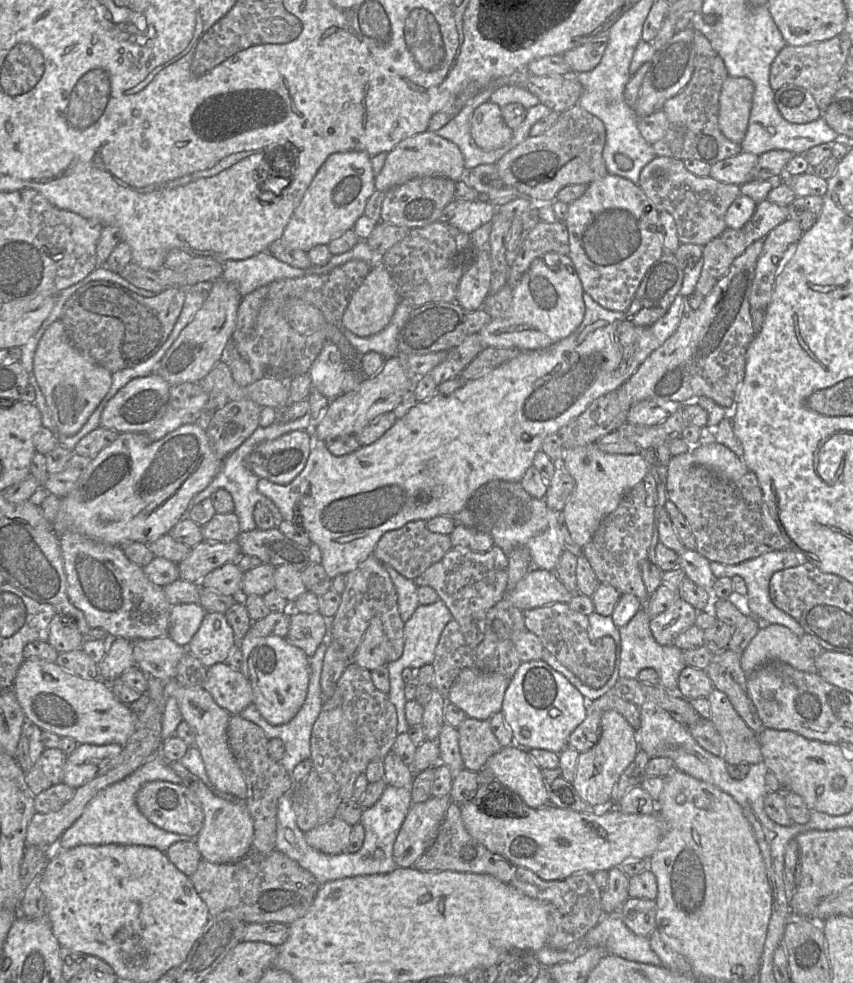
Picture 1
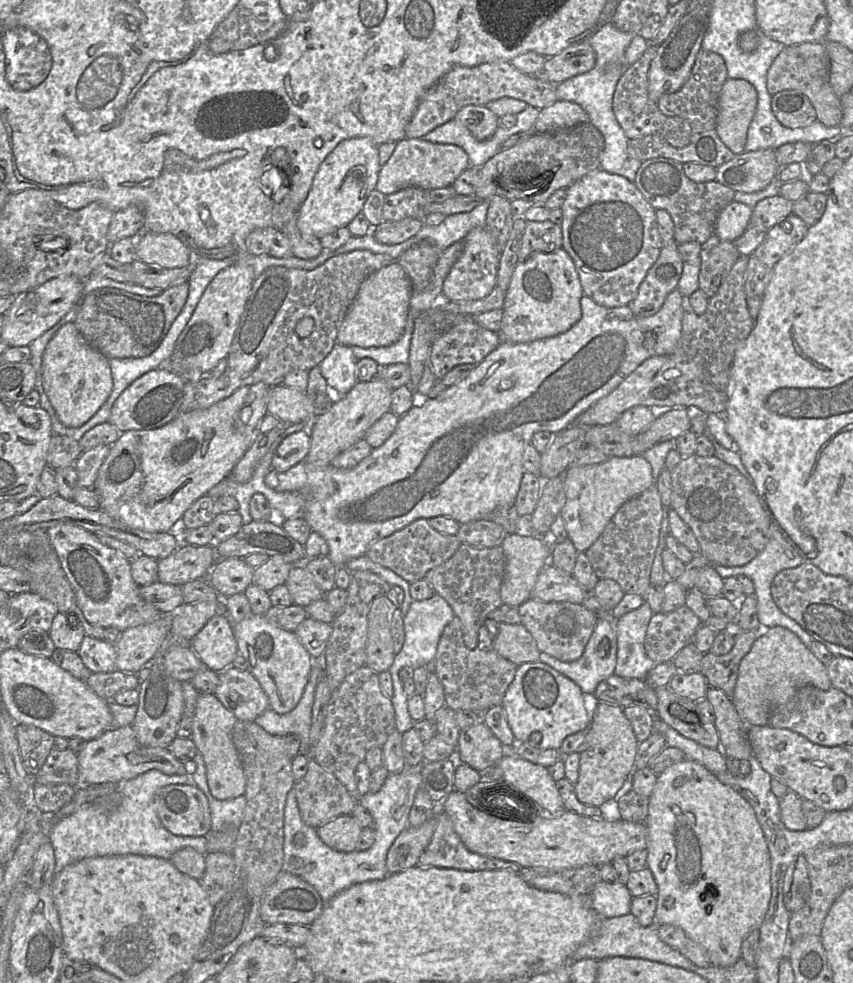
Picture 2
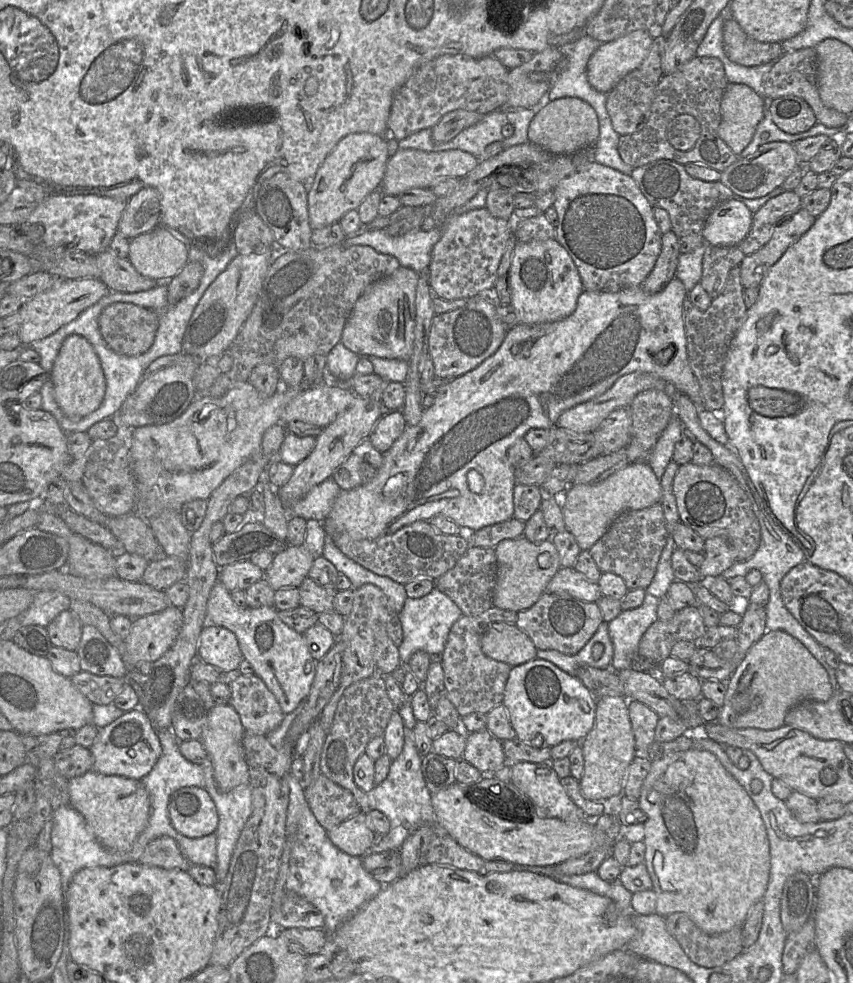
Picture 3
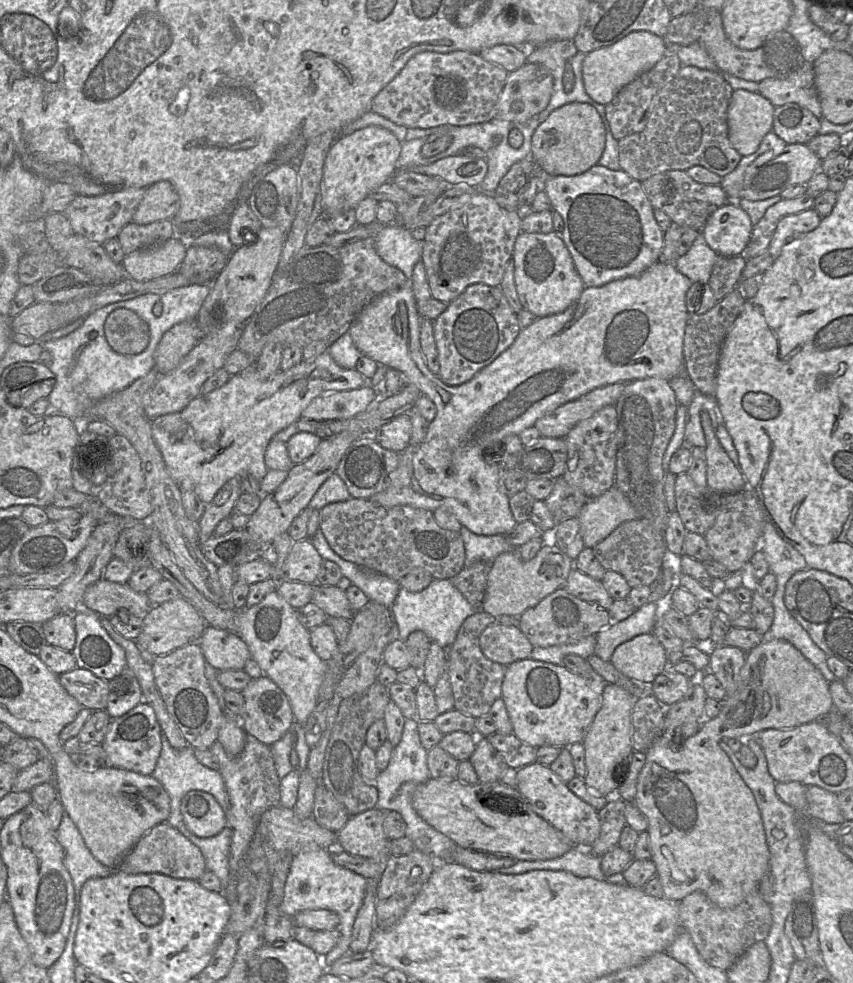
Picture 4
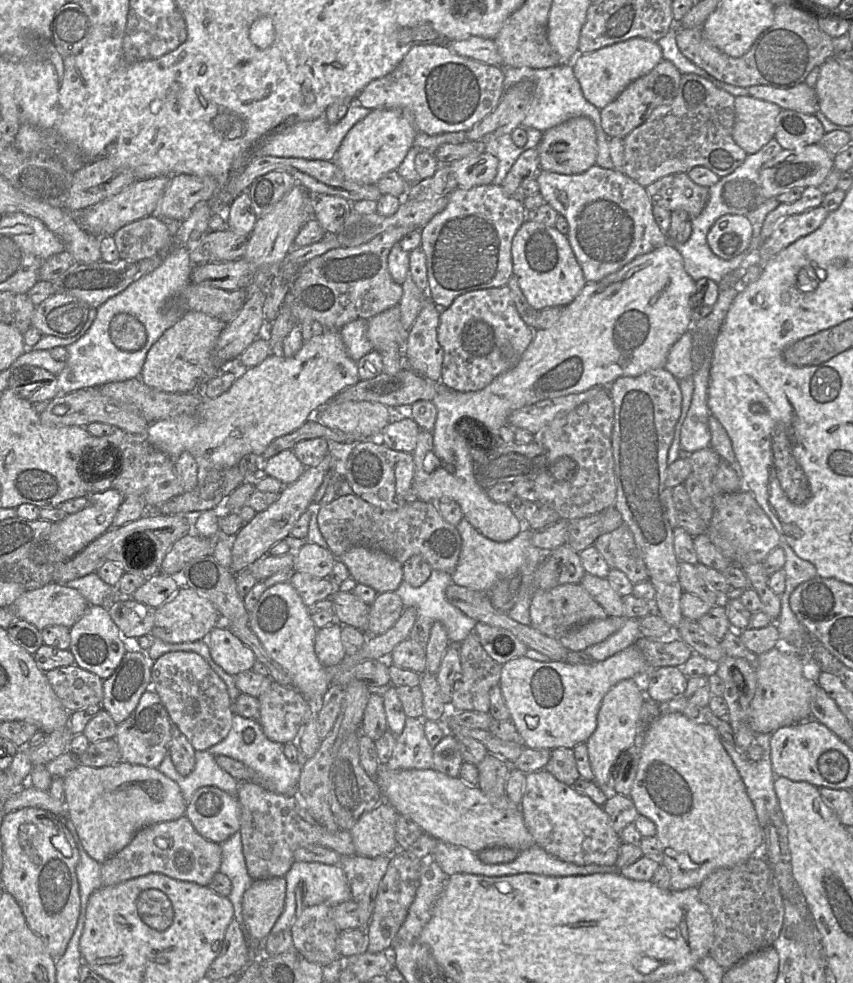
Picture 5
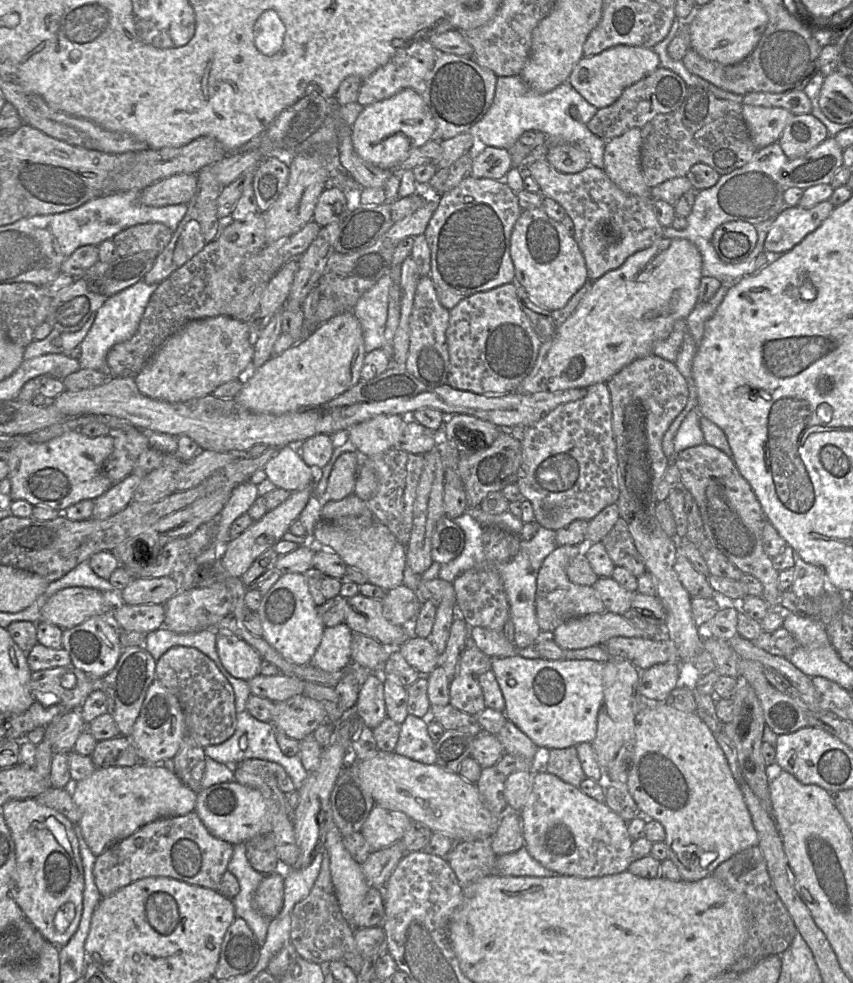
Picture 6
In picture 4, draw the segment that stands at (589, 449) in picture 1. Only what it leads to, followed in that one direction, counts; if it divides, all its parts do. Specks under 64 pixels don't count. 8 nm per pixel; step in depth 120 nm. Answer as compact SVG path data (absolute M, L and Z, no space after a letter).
M615 486L602 495L589 499L578 516L584 546L593 548L621 523L640 516L628 498Z

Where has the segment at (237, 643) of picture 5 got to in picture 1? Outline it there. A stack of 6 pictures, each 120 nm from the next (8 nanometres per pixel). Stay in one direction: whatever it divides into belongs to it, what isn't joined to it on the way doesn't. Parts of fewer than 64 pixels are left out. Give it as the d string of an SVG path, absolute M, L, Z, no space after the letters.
M210 611L205 613L199 629L187 645L187 650L208 668L217 663L226 663L235 645L237 641L225 613Z

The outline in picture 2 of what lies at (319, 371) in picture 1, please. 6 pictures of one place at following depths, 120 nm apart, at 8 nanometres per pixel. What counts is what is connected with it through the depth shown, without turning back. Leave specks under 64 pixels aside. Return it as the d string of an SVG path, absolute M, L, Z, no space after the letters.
M336 342L318 365L335 397L346 395L357 383L357 362L358 359L350 346Z

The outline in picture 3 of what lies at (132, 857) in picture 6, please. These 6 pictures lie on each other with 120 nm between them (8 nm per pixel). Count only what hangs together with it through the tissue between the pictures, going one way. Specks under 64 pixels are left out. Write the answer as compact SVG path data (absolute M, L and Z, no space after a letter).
M168 836L151 841L140 856L138 863L166 870L186 871L190 867L190 863L182 855L177 842Z

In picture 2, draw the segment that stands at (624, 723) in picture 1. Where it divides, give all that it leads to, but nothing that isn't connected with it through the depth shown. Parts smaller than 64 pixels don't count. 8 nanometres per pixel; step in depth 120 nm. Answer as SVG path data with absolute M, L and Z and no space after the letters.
M606 702L591 704L591 723L580 750L579 776L575 783L578 800L589 806L600 807L615 800L628 786L639 742L623 708Z

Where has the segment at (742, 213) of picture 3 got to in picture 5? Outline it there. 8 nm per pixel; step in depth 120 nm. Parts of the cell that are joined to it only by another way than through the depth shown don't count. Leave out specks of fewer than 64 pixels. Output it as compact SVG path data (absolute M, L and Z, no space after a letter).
M726 214L710 228L707 242L716 256L731 260L749 247L752 235L752 225L747 216Z

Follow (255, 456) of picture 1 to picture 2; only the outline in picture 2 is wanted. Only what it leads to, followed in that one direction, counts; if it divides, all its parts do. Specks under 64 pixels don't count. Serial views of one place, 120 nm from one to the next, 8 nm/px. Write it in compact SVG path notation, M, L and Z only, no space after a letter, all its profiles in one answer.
M309 429L289 434L281 441L273 454L272 469L278 472L286 472L306 459L310 447L311 435Z

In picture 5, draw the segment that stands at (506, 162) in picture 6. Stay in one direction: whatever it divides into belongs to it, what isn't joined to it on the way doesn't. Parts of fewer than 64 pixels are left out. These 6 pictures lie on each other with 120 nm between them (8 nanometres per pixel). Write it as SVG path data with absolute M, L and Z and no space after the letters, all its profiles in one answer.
M484 152L473 157L465 157L449 164L458 188L469 190L476 186L491 184L497 174L498 159Z

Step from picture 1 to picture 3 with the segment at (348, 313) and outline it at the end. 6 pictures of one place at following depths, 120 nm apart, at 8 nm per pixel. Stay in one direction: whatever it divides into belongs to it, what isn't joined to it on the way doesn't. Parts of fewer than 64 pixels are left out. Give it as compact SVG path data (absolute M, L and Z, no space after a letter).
M400 266L391 275L371 283L357 299L342 332L341 342L360 357L376 356L409 362L413 353L416 325L416 288L420 278L416 271Z

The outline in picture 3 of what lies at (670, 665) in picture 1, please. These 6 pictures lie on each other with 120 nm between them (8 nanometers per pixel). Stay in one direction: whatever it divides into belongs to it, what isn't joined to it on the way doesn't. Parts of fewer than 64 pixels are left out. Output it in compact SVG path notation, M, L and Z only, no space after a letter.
M646 593L639 607L622 611L608 623L614 650L610 665L612 670L618 672L636 665L640 640L647 629L658 620L659 599Z

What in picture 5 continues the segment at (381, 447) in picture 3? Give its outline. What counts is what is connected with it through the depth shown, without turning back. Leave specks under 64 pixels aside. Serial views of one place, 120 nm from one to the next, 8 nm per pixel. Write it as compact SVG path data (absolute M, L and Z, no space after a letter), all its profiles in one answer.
M412 417L403 418L392 420L375 439L390 449L412 453L416 448L420 431L421 428Z

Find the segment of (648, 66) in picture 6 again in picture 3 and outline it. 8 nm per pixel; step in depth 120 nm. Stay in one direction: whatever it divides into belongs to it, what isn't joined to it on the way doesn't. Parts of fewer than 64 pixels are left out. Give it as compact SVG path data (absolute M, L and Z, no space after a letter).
M636 30L602 43L587 64L587 79L598 92L608 94L626 75L638 68L649 53L654 32Z

